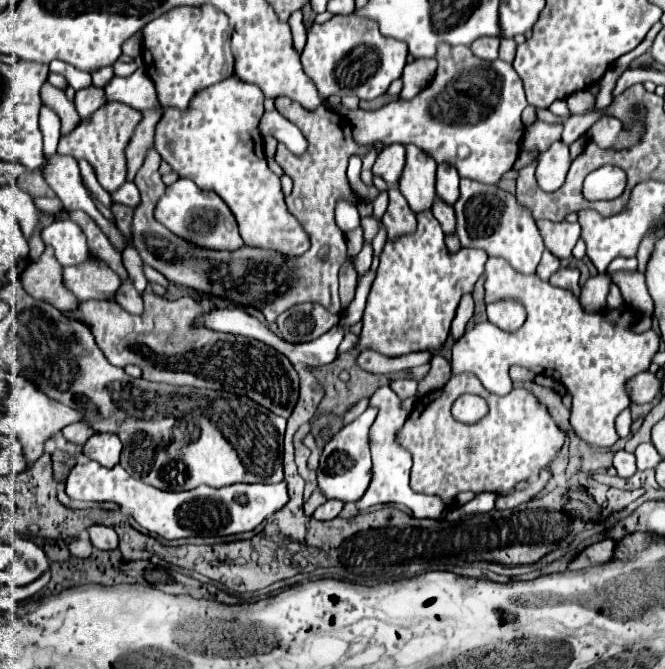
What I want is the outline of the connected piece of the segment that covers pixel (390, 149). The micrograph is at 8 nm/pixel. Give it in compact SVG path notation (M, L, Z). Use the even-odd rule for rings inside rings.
M388 145L378 155L378 159L376 159L374 167L372 167L372 173L380 175L392 187L392 185L398 185L404 165L406 165L404 145Z

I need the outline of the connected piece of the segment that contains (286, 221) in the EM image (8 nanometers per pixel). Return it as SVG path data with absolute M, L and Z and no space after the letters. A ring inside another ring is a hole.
M228 77L216 85L200 91L200 95L196 95L196 99L192 99L192 107L188 111L180 111L174 107L166 109L160 123L156 125L154 145L156 145L156 151L160 153L160 157L180 177L194 179L194 183L200 189L214 191L228 203L230 211L234 213L234 217L238 221L240 235L246 245L278 249L284 255L302 255L304 251L308 251L310 239L304 233L302 225L296 221L296 217L292 217L288 213L286 203L284 203L284 193L280 187L280 177L276 173L272 173L266 163L264 141L260 147L260 131L258 131L258 123L260 123L262 115L264 115L262 89L258 85L240 81L238 77Z

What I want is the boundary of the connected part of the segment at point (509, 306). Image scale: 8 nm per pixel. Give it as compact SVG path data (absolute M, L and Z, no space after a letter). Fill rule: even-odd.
M498 301L488 305L488 321L500 329L520 329L526 321L526 311L518 301Z

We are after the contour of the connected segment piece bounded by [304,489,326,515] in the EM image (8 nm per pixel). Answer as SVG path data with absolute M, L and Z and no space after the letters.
M316 489L316 491L310 495L310 499L304 503L304 511L306 511L306 515L312 515L312 513L314 513L314 509L316 509L316 507L320 507L322 503L326 503L326 497Z

